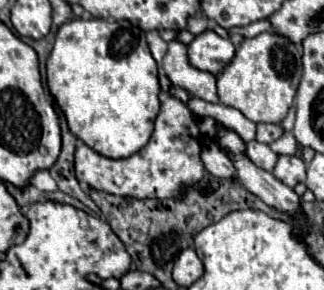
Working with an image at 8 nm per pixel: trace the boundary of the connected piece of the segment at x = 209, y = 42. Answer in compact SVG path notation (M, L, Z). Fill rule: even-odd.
M206 29L188 45L188 59L196 69L220 75L220 71L228 65L228 59L232 59L232 51L234 45L230 39L218 37L214 31Z

